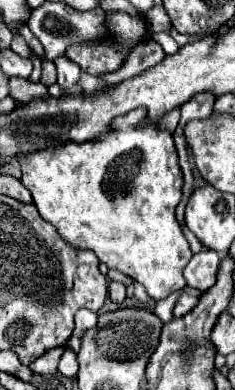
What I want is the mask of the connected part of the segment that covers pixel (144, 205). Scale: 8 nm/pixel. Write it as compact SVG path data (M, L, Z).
M143 107L139 109L133 109L121 117L115 117L111 121L111 133L105 133L105 135L99 135L95 139L89 139L89 141L83 141L83 143L75 143L75 141L69 141L65 145L59 145L59 147L49 147L49 149L41 149L41 151L35 151L35 153L29 153L29 155L21 155L19 157L19 165L21 165L21 183L29 189L31 197L33 197L33 203L39 211L39 215L49 221L57 231L59 235L71 243L71 245L77 245L77 249L91 249L95 251L95 255L99 257L99 261L103 261L109 269L117 269L125 275L129 275L133 281L139 281L147 295L155 301L171 295L173 291L179 291L183 289L187 283L183 279L183 267L191 261L193 253L189 249L189 243L175 219L175 207L177 203L181 201L181 187L183 187L183 173L181 173L181 167L179 167L179 161L177 161L177 151L175 151L175 143L173 143L173 135L169 131L163 131L159 129L155 123L145 123L147 119L147 111Z

